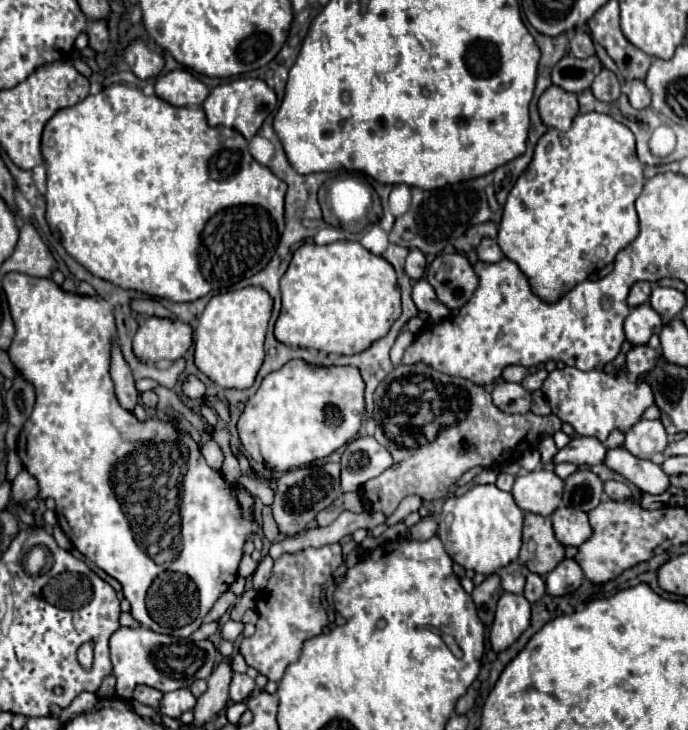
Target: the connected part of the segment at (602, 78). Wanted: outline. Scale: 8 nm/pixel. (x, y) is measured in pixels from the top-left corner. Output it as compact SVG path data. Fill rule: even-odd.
M604 68L592 82L592 92L602 102L614 102L620 96L620 82L614 72Z

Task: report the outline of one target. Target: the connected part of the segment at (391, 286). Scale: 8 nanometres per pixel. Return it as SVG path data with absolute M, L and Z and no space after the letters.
M342 240L342 242L332 242L332 244L324 244L324 246L318 246L318 244L302 244L294 254L292 254L292 262L286 270L286 274L282 276L280 280L280 290L282 290L282 310L280 310L280 316L276 320L276 328L274 328L274 334L280 342L286 342L286 346L302 346L302 348L314 348L314 350L322 350L326 354L358 354L362 350L366 350L366 346L370 346L370 342L376 342L378 338L386 336L390 326L396 322L396 318L400 316L402 312L401 306L401 293L398 290L397 275L394 272L394 266L390 266L390 262L386 262L382 256L376 256L372 252L368 252L360 242L348 242L348 240Z

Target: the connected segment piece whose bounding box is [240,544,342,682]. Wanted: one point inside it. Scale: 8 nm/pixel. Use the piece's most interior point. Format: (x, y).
(290, 611)

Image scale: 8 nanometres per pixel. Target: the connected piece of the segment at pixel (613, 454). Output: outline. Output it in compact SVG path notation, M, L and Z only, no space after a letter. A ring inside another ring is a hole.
M622 446L608 448L604 464L622 474L628 482L638 486L646 494L664 494L670 488L668 474L662 470L662 466L654 464L652 460L636 458Z

